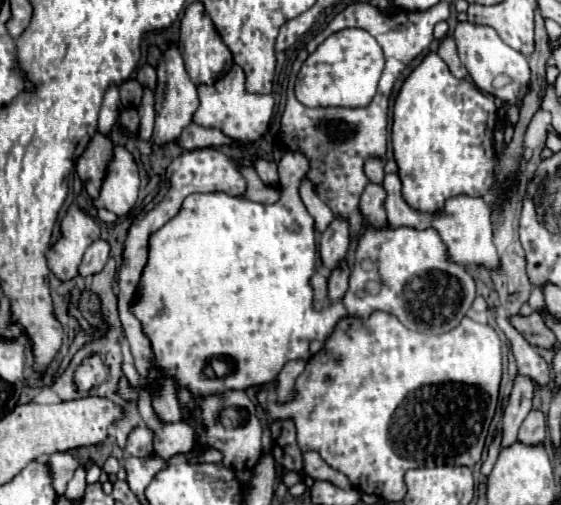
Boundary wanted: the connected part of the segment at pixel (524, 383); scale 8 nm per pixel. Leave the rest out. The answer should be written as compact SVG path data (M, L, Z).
M516 374L514 384L512 384L512 392L510 392L510 398L508 398L508 406L504 410L502 446L510 446L516 440L518 428L520 428L522 420L528 416L528 412L532 408L534 390L536 390L536 384L534 384L532 378Z

